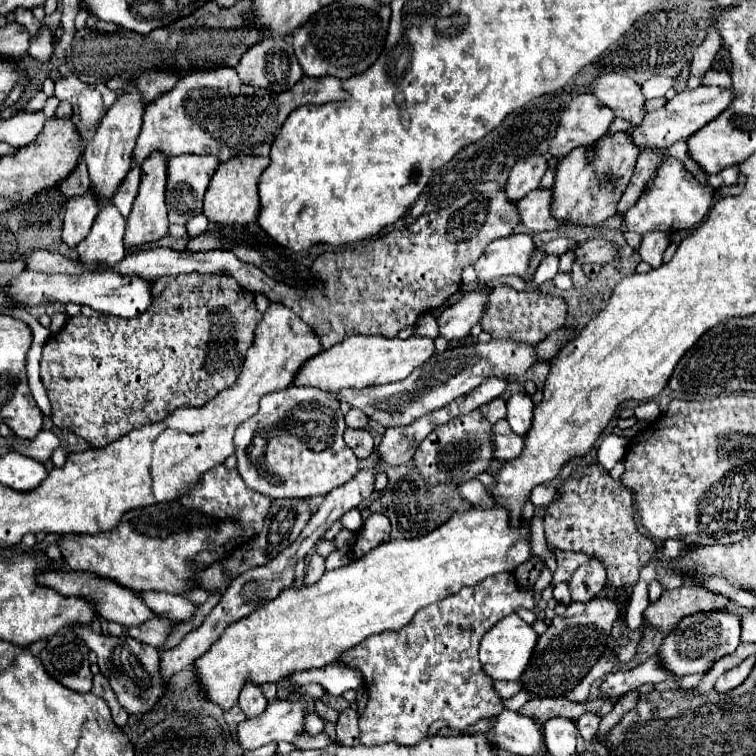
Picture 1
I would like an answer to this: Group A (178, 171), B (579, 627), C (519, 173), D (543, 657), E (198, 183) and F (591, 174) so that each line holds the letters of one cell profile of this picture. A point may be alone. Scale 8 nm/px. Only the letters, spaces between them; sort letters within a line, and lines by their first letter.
A E
B D
C
F

